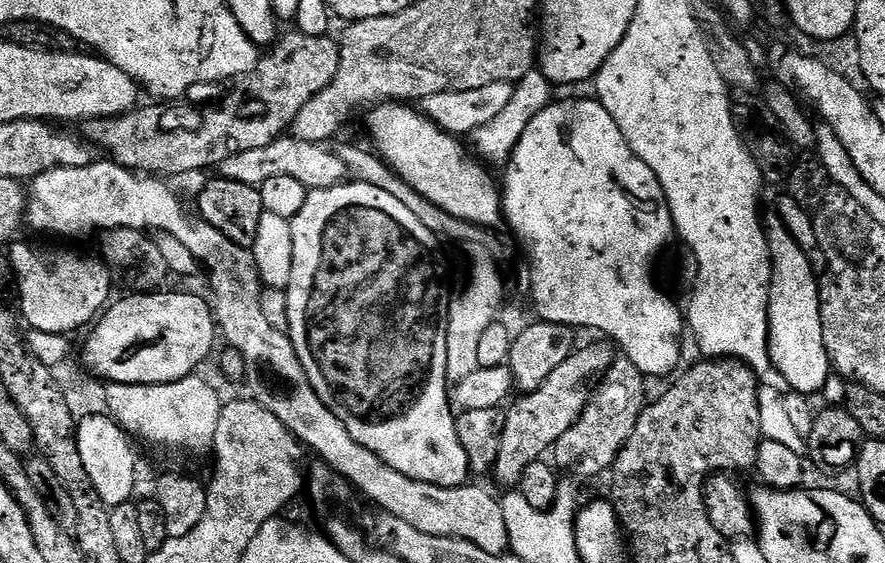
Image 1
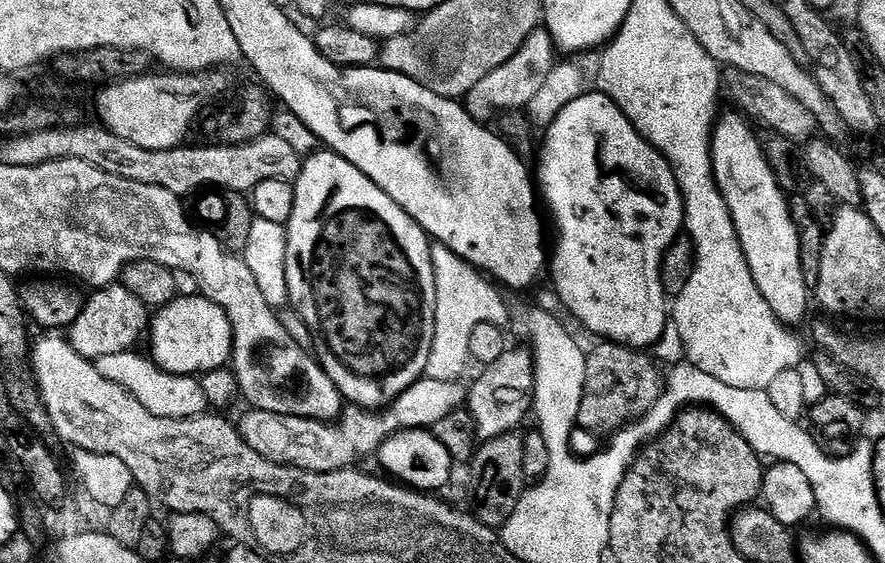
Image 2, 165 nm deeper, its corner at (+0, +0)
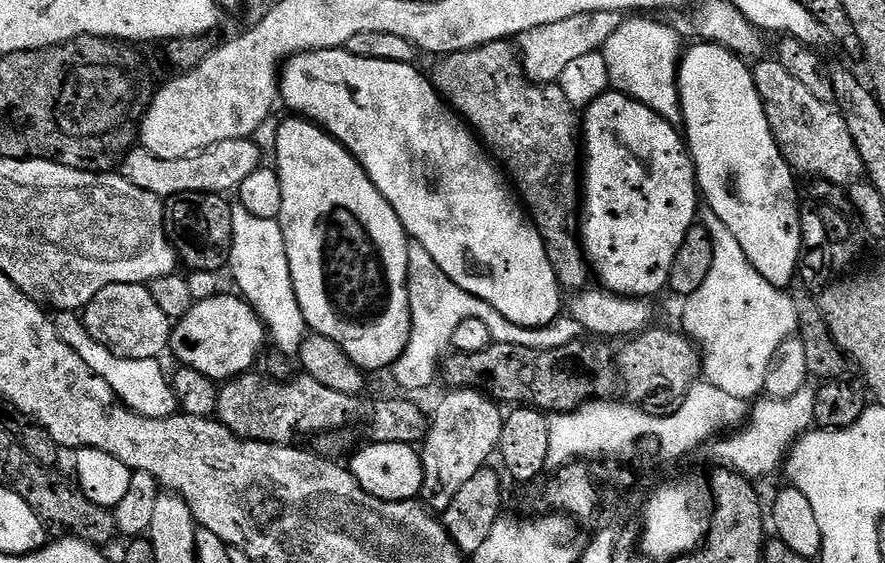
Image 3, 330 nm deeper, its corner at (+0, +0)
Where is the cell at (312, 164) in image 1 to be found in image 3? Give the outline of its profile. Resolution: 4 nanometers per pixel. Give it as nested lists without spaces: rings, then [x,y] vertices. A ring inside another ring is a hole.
[[[252,138],[222,142],[186,158],[158,158],[142,146],[133,146],[122,157],[118,172],[126,182],[130,182],[130,186],[138,186],[138,190],[146,190],[161,198],[187,192],[229,194],[228,192],[235,193],[240,184],[246,182],[250,174],[254,174],[254,170],[262,167],[260,159],[262,153]]]

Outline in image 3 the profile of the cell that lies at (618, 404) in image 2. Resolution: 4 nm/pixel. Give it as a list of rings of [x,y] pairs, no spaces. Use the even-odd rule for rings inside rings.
[[[649,327],[633,335],[624,349],[619,349],[616,366],[622,381],[622,388],[628,391],[627,399],[648,410],[672,410],[679,405],[693,384],[697,383],[702,372],[700,349],[688,339],[683,331],[671,332],[668,328]]]

